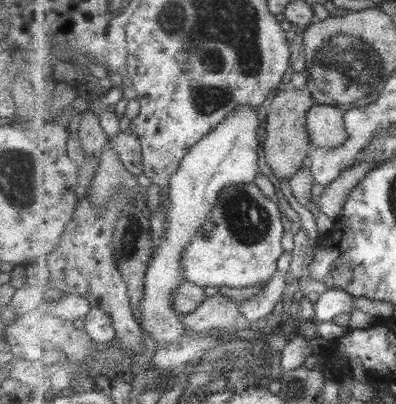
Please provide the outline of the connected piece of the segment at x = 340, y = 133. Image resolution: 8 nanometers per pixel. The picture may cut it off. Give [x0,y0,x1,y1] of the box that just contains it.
[306,103,349,148]

